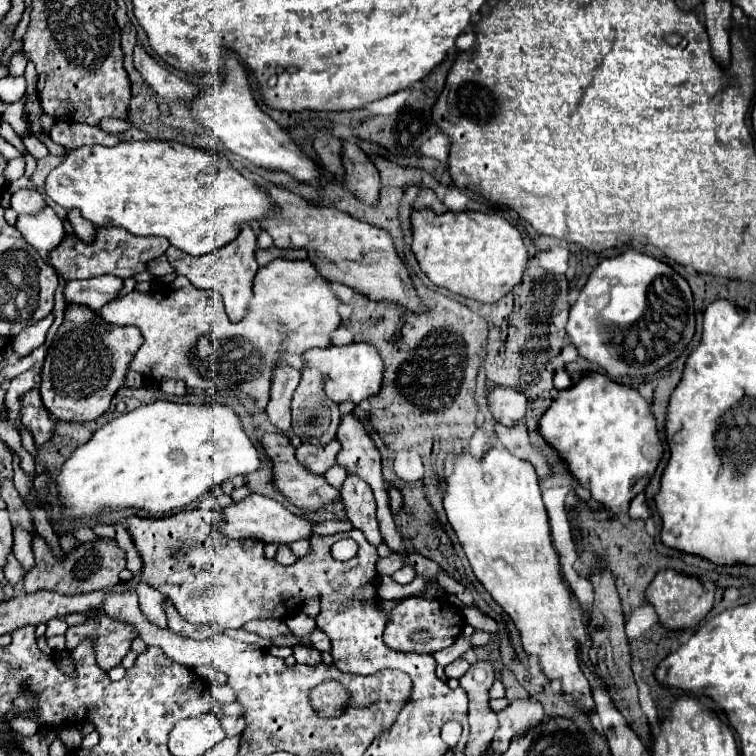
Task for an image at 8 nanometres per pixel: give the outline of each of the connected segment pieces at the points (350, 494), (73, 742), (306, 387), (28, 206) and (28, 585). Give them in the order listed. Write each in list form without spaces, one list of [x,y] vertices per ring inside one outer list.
[[[348,475],[340,493],[340,501],[348,521],[364,533],[368,543],[378,547],[382,543],[382,537],[376,521],[376,503],[368,483],[364,483],[356,475]]]
[[[76,726],[64,727],[64,730],[62,730],[58,735],[69,750],[78,748],[82,741],[82,735],[76,728]]]
[[[306,369],[302,371],[300,385],[294,391],[292,399],[292,431],[294,435],[300,437],[302,443],[312,443],[312,445],[324,445],[336,439],[336,429],[340,425],[340,411],[334,401],[326,397],[322,391],[322,377],[316,369]]]
[[[20,189],[12,195],[12,205],[10,205],[18,215],[26,213],[38,213],[46,207],[44,197],[36,189]]]
[[[38,535],[32,539],[32,549],[34,549],[36,565],[24,577],[26,593],[36,593],[36,591],[56,591],[60,595],[92,593],[92,591],[116,585],[118,573],[126,567],[124,551],[118,547],[118,543],[114,539],[106,539],[106,537],[96,543],[82,543],[78,549],[64,555],[62,561],[58,561],[52,555],[48,543]]]

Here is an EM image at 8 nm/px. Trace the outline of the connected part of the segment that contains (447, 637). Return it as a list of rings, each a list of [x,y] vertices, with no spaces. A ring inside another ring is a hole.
[[[408,597],[402,599],[388,617],[386,629],[384,629],[384,643],[396,651],[416,651],[416,653],[434,653],[440,651],[444,647],[450,647],[462,633],[462,625],[464,619],[460,615],[460,611],[456,607],[452,607],[446,601],[438,601],[438,599],[422,599],[422,597]],[[418,631],[426,631],[428,639],[422,645],[412,643],[412,633]]]

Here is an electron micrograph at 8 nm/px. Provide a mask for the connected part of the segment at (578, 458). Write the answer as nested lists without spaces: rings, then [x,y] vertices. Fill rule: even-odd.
[[[590,373],[570,389],[558,391],[558,397],[552,401],[538,423],[538,433],[566,463],[578,485],[588,489],[590,497],[602,503],[604,509],[610,513],[628,511],[630,501],[650,483],[664,451],[650,405],[640,397],[636,389],[620,385],[602,373]]]

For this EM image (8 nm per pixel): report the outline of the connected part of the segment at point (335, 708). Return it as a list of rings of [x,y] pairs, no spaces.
[[[324,681],[312,689],[310,703],[316,715],[336,717],[348,709],[350,691],[344,691],[344,685],[338,681]]]

